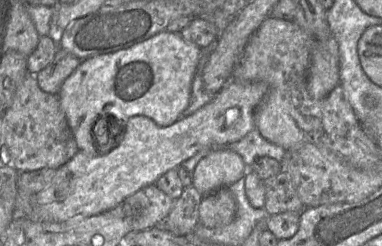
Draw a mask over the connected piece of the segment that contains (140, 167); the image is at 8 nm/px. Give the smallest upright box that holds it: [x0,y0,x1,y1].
[27,80,268,222]

